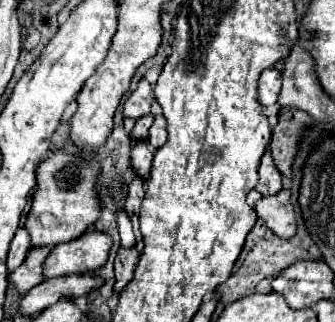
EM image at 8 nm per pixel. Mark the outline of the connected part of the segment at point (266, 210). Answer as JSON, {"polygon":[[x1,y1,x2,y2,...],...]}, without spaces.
{"polygon":[[283,189,281,193,261,197,255,203,257,215,281,239,291,239,297,233,297,219,295,219,295,211,289,199,291,199,291,191]]}

